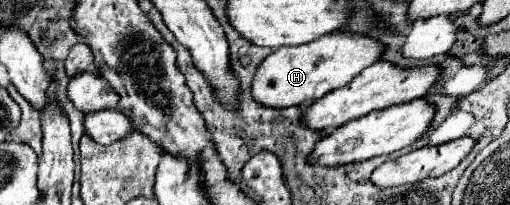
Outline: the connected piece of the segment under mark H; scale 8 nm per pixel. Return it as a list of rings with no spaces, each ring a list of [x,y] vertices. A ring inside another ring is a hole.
[[[335,32],[303,46],[283,46],[273,50],[253,78],[253,96],[271,108],[311,104],[327,92],[349,84],[361,70],[383,58],[385,44],[357,32]]]

